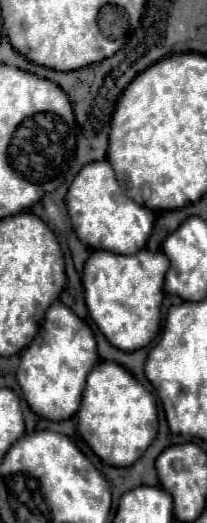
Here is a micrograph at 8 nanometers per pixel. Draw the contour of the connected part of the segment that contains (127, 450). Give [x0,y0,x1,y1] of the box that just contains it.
[76,360,158,466]

